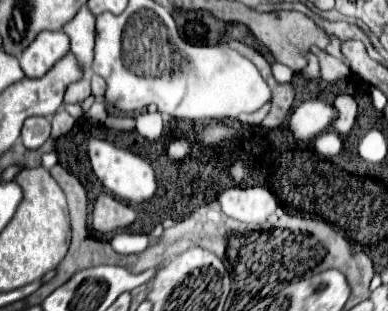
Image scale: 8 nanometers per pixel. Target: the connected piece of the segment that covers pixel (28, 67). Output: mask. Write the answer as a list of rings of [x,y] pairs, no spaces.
[[[43,30],[19,54],[19,62],[27,78],[41,78],[67,52],[69,52],[69,38],[63,32]]]

